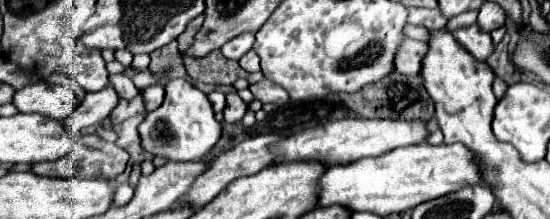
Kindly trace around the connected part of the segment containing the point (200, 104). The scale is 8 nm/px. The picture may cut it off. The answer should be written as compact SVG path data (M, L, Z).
M170 79L166 83L166 97L162 107L148 113L138 127L142 149L154 157L164 157L166 161L202 159L218 143L220 133L222 127L214 119L208 97L186 79Z

